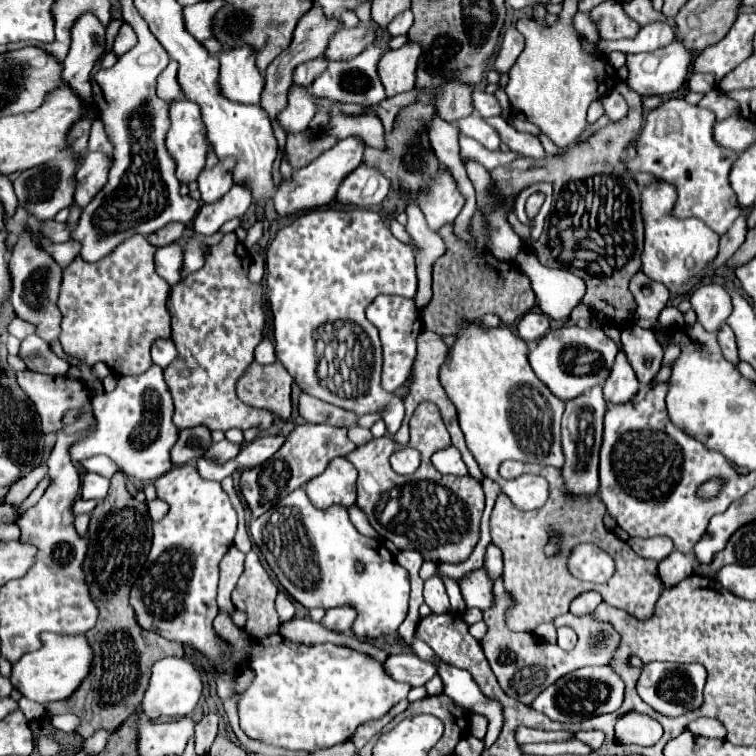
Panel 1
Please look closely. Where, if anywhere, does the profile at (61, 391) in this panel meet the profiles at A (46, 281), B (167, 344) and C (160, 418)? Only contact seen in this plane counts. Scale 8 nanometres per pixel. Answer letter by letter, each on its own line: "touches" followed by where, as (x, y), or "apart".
A: apart
B: apart
C: touches (91, 407)

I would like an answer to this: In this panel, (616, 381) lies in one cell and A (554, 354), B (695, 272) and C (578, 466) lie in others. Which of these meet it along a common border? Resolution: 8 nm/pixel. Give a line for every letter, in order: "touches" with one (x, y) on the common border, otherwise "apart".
A: touches (611, 367)
B: apart
C: touches (602, 393)

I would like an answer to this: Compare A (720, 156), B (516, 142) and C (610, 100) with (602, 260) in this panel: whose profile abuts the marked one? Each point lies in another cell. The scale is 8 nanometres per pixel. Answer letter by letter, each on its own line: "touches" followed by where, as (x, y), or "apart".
A: touches (641, 127)
B: touches (533, 157)
C: touches (625, 102)

